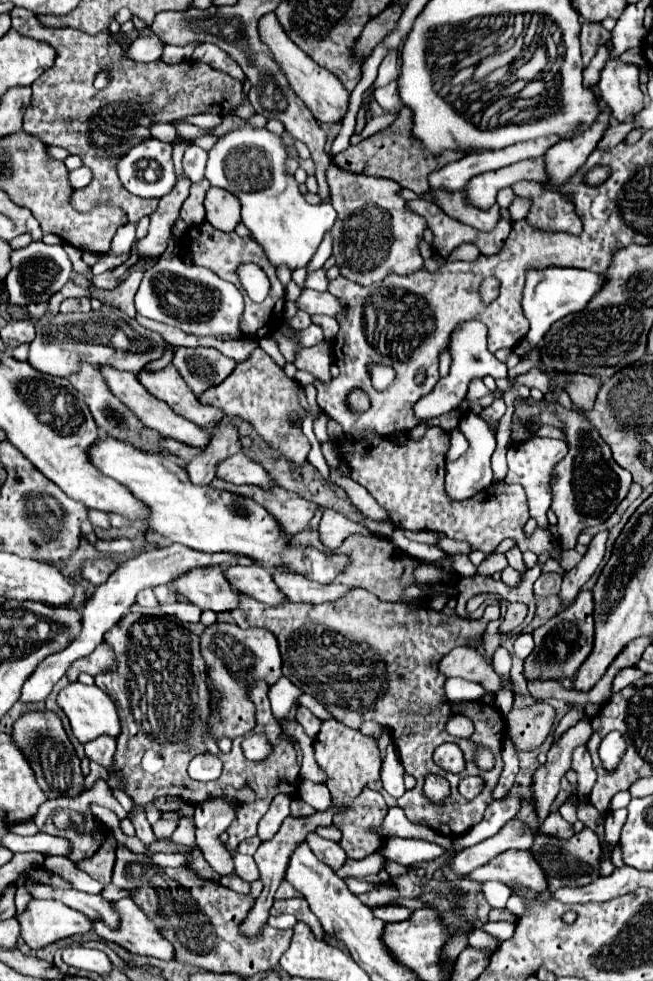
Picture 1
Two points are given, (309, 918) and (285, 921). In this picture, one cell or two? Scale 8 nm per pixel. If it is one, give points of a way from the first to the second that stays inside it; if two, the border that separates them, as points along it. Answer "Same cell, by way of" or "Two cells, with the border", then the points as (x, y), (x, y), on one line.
Two cells, with the border (270, 915), (277, 917), (282, 914), (291, 914), (295, 916), (295, 918), (297, 918), (298, 921)

